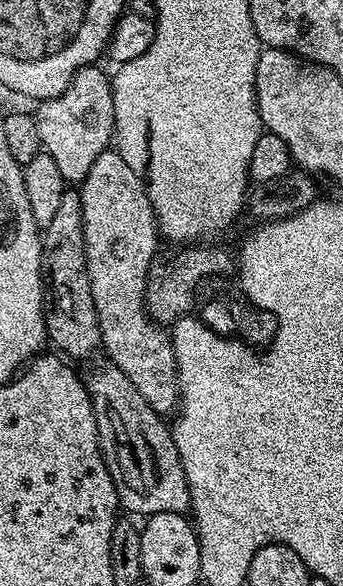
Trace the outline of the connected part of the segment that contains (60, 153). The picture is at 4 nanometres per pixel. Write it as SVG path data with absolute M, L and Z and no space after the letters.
M93 64L80 69L63 93L41 102L36 109L43 150L52 155L67 183L81 183L92 169L92 163L111 148L116 137L112 81L98 68Z

